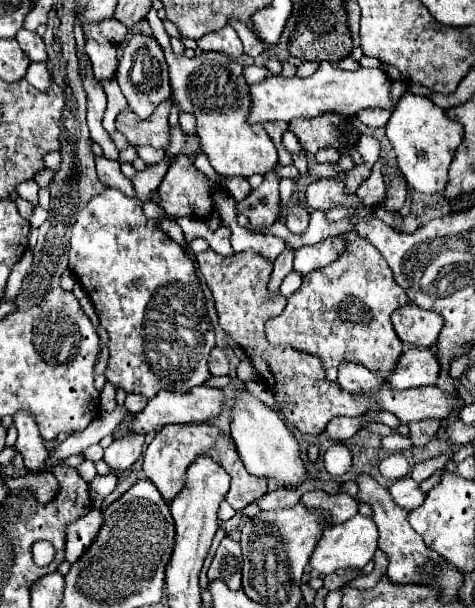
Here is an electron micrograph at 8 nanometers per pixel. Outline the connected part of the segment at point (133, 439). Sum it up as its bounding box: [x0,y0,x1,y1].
[103,433,143,473]

